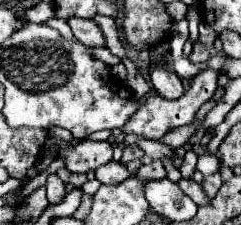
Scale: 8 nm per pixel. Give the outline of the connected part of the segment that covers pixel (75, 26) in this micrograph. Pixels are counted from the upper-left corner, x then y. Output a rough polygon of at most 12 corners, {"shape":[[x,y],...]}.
{"shape":[[69,17],[73,35],[87,47],[105,45],[93,21]]}

